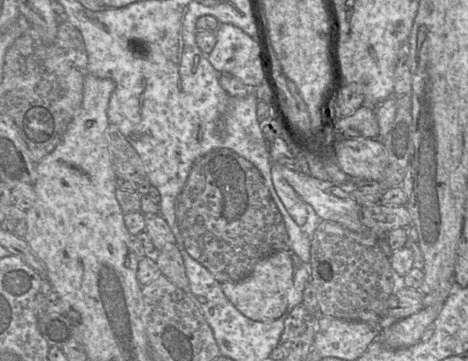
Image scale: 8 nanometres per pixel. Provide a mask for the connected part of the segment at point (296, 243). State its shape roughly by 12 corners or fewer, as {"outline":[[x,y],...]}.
{"outline":[[271,197],[284,220],[291,252],[309,263],[313,234],[323,220],[308,205],[299,226]]}

